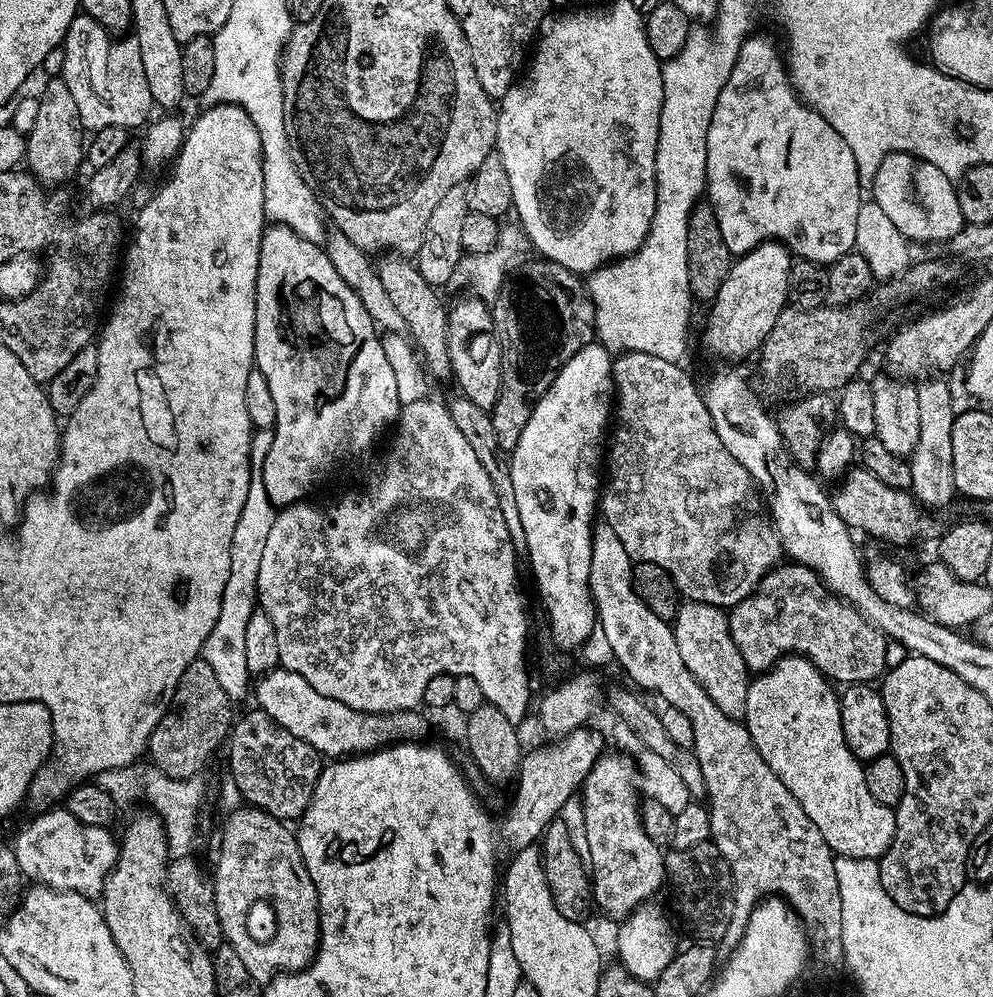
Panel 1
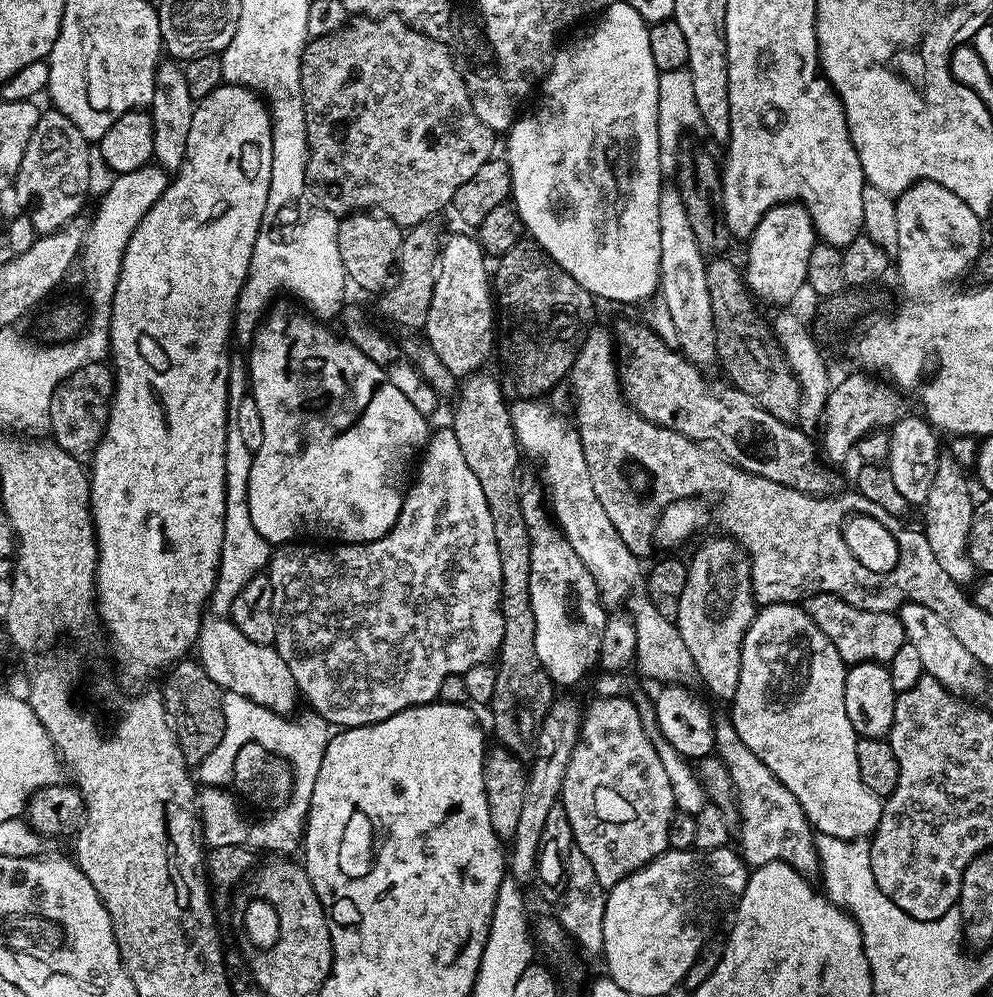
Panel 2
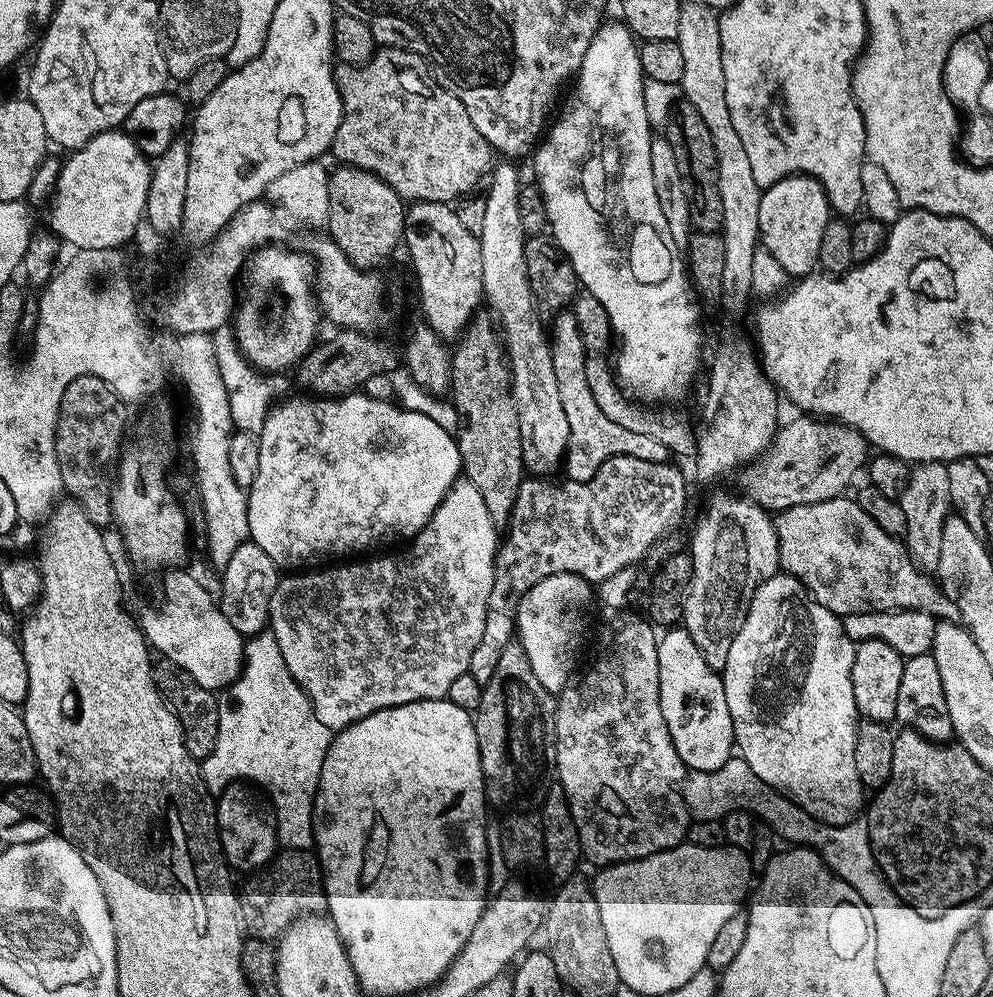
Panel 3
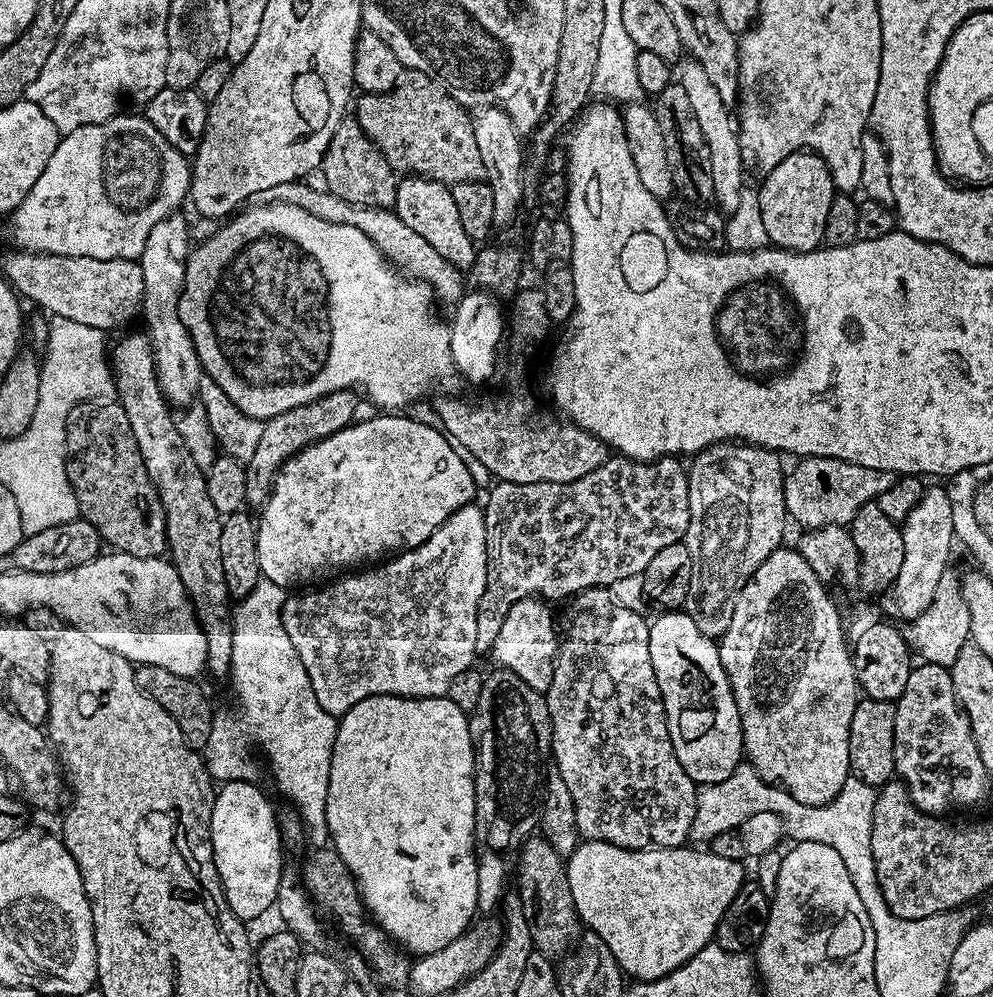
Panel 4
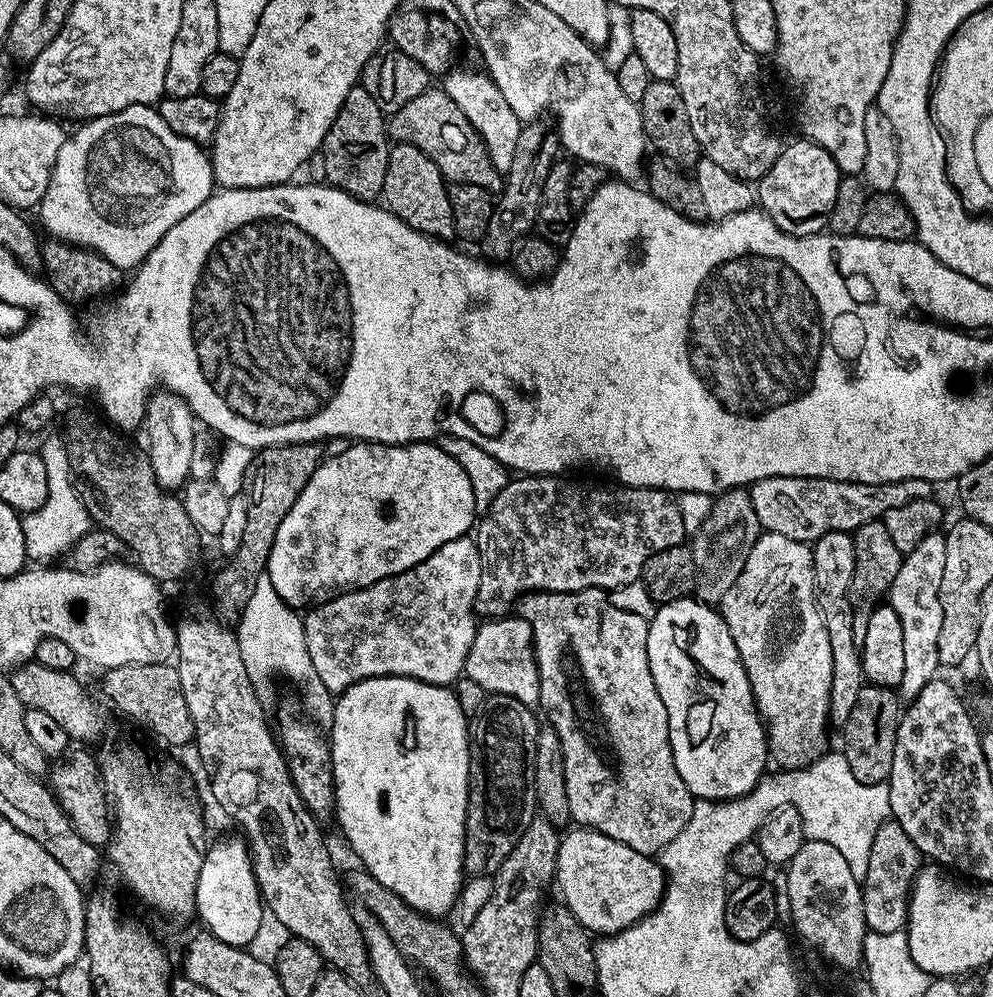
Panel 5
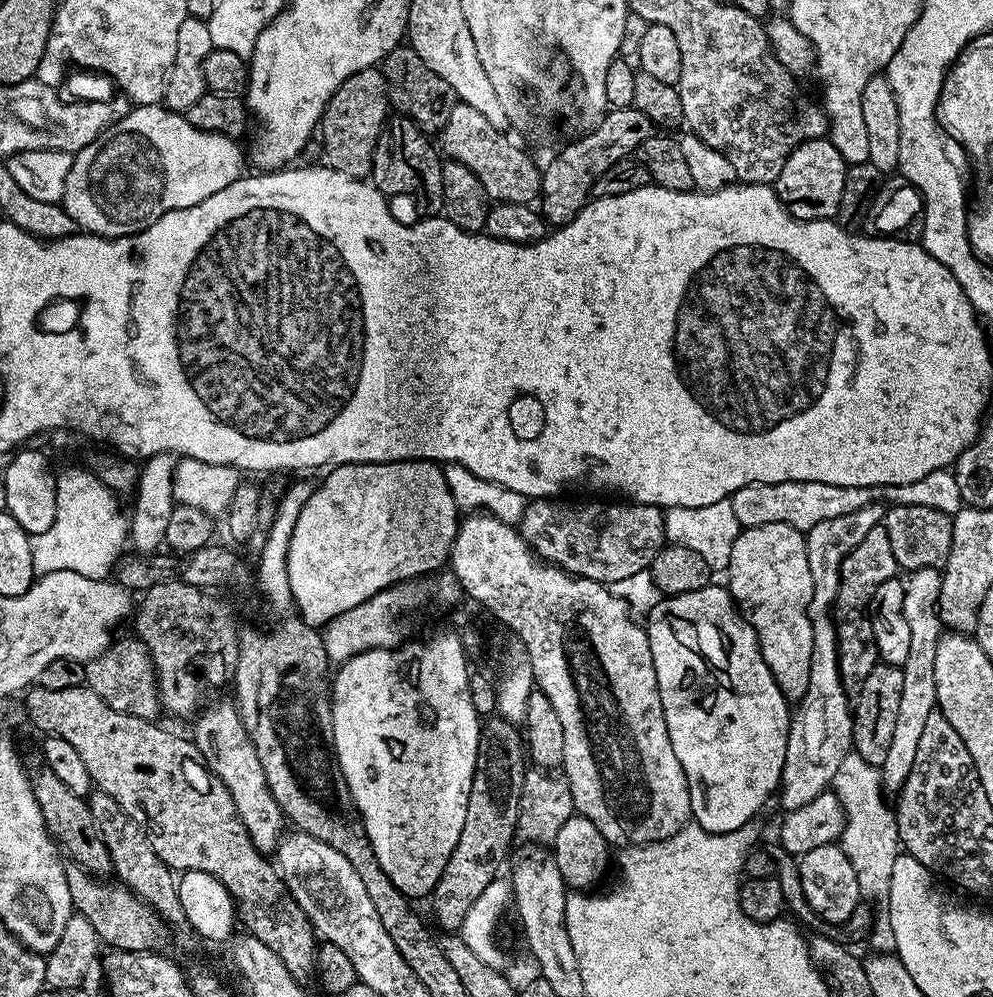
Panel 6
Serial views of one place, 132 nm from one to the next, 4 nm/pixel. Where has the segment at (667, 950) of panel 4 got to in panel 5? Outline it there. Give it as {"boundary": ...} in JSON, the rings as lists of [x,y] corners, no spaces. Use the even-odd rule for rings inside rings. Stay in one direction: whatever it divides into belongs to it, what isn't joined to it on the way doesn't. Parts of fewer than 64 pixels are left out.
{"boundary":[[[573,827],[573,832],[560,836],[557,852],[555,883],[560,883],[563,903],[575,914],[578,922],[592,934],[611,934],[624,932],[632,924],[637,924],[644,916],[648,916],[660,904],[664,897],[666,877],[659,859],[647,856],[641,852],[630,850],[622,842],[610,838],[592,828]]]}

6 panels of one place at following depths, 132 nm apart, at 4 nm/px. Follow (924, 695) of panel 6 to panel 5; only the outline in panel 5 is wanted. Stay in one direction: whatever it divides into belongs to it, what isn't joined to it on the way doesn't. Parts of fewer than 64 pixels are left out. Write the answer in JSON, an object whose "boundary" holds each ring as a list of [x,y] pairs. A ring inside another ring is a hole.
{"boundary":[[[931,532],[914,550],[910,550],[901,559],[898,575],[890,586],[886,597],[887,603],[898,614],[902,622],[903,669],[902,682],[898,686],[901,701],[910,702],[926,686],[926,682],[937,679],[942,665],[938,658],[938,634],[942,631],[942,570],[946,570],[945,533]]]}

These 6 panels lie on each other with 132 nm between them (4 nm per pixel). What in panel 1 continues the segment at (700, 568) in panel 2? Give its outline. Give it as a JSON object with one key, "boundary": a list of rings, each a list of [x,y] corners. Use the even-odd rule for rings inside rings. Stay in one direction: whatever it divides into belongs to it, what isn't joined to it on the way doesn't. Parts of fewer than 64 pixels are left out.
{"boundary":[[[697,600],[681,603],[680,609],[676,611],[674,631],[682,662],[686,662],[686,670],[694,674],[702,690],[710,694],[714,706],[718,706],[722,714],[740,720],[746,710],[750,673],[742,662],[742,654],[738,654],[738,646],[734,646],[734,638],[730,638],[728,612]]]}

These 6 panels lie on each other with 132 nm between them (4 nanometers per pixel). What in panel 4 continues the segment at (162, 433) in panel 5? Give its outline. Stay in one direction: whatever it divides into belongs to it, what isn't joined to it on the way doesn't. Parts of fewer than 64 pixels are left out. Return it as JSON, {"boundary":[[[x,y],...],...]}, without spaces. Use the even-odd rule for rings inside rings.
{"boundary":[[[173,214],[168,219],[158,222],[146,238],[146,246],[139,258],[142,278],[145,282],[142,316],[148,319],[146,335],[152,344],[152,357],[156,367],[156,377],[164,397],[170,402],[176,400],[197,399],[199,378],[202,375],[200,359],[196,347],[192,345],[192,336],[184,325],[181,293],[184,291],[184,275],[188,265],[188,224]]]}

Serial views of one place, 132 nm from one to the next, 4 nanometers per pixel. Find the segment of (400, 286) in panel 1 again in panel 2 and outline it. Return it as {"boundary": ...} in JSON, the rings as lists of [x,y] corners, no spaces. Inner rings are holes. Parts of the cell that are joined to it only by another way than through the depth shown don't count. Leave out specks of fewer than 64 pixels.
{"boundary":[[[369,210],[345,215],[338,226],[338,252],[342,254],[342,266],[349,281],[355,287],[357,284],[360,288],[383,289],[393,279],[401,239],[401,225],[395,224],[387,214]]]}

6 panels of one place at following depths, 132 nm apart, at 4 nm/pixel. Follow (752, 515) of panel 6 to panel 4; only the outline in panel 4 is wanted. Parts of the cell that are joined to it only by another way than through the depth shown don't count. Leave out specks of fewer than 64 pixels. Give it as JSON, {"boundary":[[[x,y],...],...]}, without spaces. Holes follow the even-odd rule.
{"boundary":[[[821,456],[803,457],[796,465],[791,465],[784,478],[784,511],[801,524],[801,529],[825,528],[835,524],[851,525],[854,514],[862,510],[862,506],[873,503],[879,496],[886,494],[896,484],[897,473],[886,470],[874,470],[870,466],[858,466],[854,462],[822,458]]]}

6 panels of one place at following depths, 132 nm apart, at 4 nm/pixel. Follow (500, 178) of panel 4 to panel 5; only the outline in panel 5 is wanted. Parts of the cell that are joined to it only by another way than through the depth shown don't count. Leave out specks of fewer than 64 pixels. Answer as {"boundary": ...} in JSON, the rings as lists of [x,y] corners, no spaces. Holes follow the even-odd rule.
{"boundary":[[[452,70],[443,77],[442,91],[456,103],[458,110],[466,114],[470,126],[482,138],[482,142],[488,151],[488,157],[501,174],[510,170],[510,162],[514,162],[514,149],[518,146],[518,134],[522,122],[514,110],[510,110],[506,98],[502,98],[502,90],[485,74],[480,72],[456,72]]]}

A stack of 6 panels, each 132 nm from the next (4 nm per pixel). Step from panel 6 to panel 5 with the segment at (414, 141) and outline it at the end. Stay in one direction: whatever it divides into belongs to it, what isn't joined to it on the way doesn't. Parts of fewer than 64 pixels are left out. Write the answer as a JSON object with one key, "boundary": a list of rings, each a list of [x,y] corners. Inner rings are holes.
{"boundary":[[[399,142],[391,145],[382,200],[388,211],[426,236],[445,242],[456,236],[454,214],[450,208],[448,184],[444,175],[438,166],[434,166],[434,162],[430,162],[430,158],[426,158],[426,154],[422,154],[422,150],[414,146]]]}

